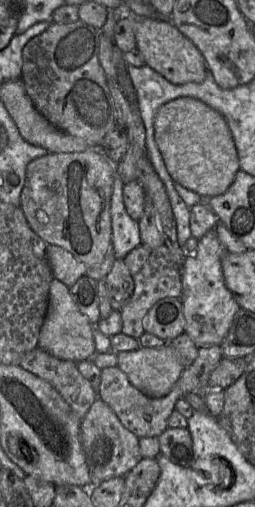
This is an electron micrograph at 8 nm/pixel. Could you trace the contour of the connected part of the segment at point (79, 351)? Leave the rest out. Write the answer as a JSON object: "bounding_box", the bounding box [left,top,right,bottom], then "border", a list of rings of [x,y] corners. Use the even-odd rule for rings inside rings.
{"bounding_box":[38,278,96,362],"border":[[[53,278],[49,288],[48,308],[44,323],[42,325],[38,346],[52,356],[73,362],[87,360],[96,353],[93,327],[88,317],[83,315],[74,302],[70,289]]]}

